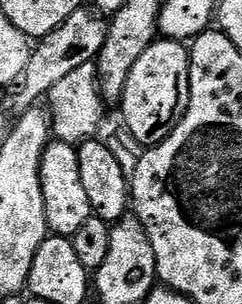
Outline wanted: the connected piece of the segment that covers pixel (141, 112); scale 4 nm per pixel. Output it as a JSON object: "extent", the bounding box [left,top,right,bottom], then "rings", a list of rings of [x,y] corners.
{"extent":[118,38,190,149],"rings":[[[158,38],[146,54],[134,62],[134,70],[130,70],[130,78],[126,78],[126,90],[118,111],[124,115],[128,132],[141,144],[141,149],[150,149],[170,138],[186,114],[190,102],[188,54],[189,49],[181,41]]]}

